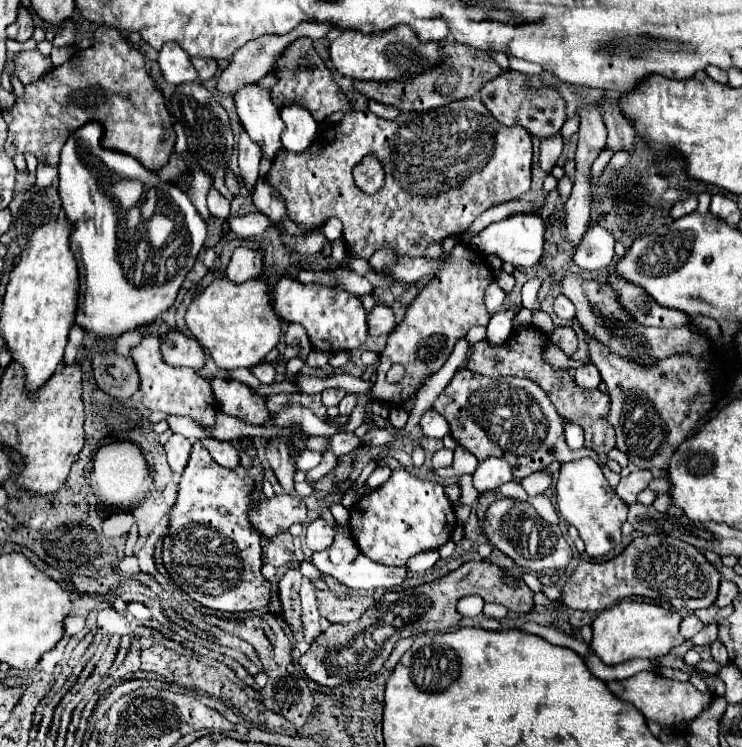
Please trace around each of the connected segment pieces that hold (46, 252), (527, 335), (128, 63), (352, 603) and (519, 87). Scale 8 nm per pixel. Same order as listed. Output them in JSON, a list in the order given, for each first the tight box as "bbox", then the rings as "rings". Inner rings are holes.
[{"bbox":[1,218,79,390],"rings":[[[63,218],[63,220],[51,220],[35,228],[35,232],[29,236],[25,250],[21,252],[19,264],[11,270],[7,292],[3,298],[1,332],[13,354],[13,360],[19,362],[27,372],[27,390],[37,390],[57,370],[57,366],[63,360],[63,348],[67,344],[69,328],[75,324],[75,302],[79,298],[79,266],[75,258],[71,258],[69,226],[71,222]]]},{"bbox":[467,326,615,456],"rings":[[[519,326],[511,332],[509,340],[493,346],[487,340],[479,340],[473,346],[473,352],[469,356],[467,368],[485,376],[517,376],[517,378],[529,378],[533,380],[537,386],[541,386],[541,390],[551,398],[553,406],[557,408],[559,416],[565,422],[573,422],[579,424],[585,432],[585,446],[595,450],[597,454],[605,456],[609,450],[615,448],[615,426],[611,426],[607,422],[607,414],[611,410],[611,400],[607,394],[599,392],[599,390],[581,390],[573,376],[569,374],[567,368],[555,368],[547,362],[545,358],[545,348],[547,344],[555,344],[559,346],[567,356],[573,356],[577,352],[577,334],[571,326],[555,326],[555,330],[551,334],[541,332],[535,326]]]},{"bbox":[3,26,175,172],"rings":[[[109,26],[97,28],[91,48],[73,54],[71,62],[47,72],[35,84],[27,84],[25,96],[17,98],[15,106],[3,112],[3,118],[9,126],[5,140],[9,156],[31,152],[55,166],[69,134],[89,120],[99,120],[105,126],[105,148],[129,154],[153,172],[161,170],[175,150],[173,118],[161,90],[145,72],[143,54]]]},{"bbox":[317,590,375,624],"rings":[[[317,590],[317,600],[319,600],[321,616],[335,624],[355,622],[365,614],[365,610],[375,606],[375,600],[371,596],[365,594],[335,596],[329,590]]]},{"bbox":[481,70,565,140],"rings":[[[507,70],[483,86],[481,100],[489,108],[489,112],[495,116],[495,120],[499,120],[505,126],[523,126],[533,138],[539,138],[539,140],[559,134],[565,122],[565,102],[561,94],[545,86],[539,76]],[[523,84],[531,84],[535,86],[535,90],[523,90]]]}]

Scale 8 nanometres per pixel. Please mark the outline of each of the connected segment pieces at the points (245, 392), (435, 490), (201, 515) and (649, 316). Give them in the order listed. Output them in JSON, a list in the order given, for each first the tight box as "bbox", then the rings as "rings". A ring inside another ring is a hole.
[{"bbox":[213,380,269,426],"rings":[[[213,380],[213,392],[215,400],[219,404],[219,410],[225,414],[237,416],[249,424],[261,426],[269,422],[269,414],[265,408],[265,400],[257,396],[247,384],[241,384],[237,380]]]},{"bbox":[349,466,457,566],"rings":[[[397,466],[383,486],[359,498],[349,514],[349,530],[357,548],[367,558],[385,566],[405,566],[415,554],[441,548],[451,540],[451,530],[457,526],[443,486],[435,480],[421,480],[403,466]]]},{"bbox":[163,442,269,612],"rings":[[[195,442],[191,448],[189,464],[179,482],[177,502],[171,508],[171,524],[169,534],[163,540],[163,564],[171,578],[199,604],[223,610],[223,612],[251,612],[267,606],[269,602],[269,582],[261,574],[261,536],[253,530],[247,518],[247,504],[259,500],[263,492],[255,492],[259,488],[251,488],[249,480],[245,482],[241,476],[229,476],[227,468],[221,468],[211,458],[209,450]],[[219,506],[227,510],[227,514],[219,514]]]},{"bbox":[619,282,689,328],"rings":[[[621,282],[619,284],[619,300],[629,310],[629,314],[643,326],[657,326],[657,328],[675,328],[675,326],[689,326],[687,314],[663,308],[647,292],[635,284]]]}]

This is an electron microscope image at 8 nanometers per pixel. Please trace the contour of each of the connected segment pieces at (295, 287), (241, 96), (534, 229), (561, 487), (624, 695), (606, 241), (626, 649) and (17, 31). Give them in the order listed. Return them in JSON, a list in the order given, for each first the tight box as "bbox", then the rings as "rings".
[{"bbox":[273,276,367,350],"rings":[[[283,276],[273,288],[273,306],[279,318],[299,322],[305,326],[311,346],[315,350],[353,350],[367,340],[367,316],[361,300],[339,288],[325,288],[317,284],[301,284],[293,276]]]},{"bbox":[233,84,285,160],"rings":[[[257,84],[243,86],[243,90],[235,92],[233,100],[245,132],[251,140],[261,144],[263,156],[273,160],[281,150],[279,136],[285,130],[285,124],[279,118],[279,108],[271,102],[271,90],[259,88]]]},{"bbox":[469,214,547,268],"rings":[[[517,214],[517,216],[511,216],[507,220],[489,224],[479,234],[473,234],[469,244],[471,244],[471,248],[479,250],[479,254],[499,256],[503,262],[509,262],[515,268],[531,268],[531,266],[537,266],[541,256],[543,256],[545,230],[547,230],[547,222],[541,216],[537,216],[537,214]]]},{"bbox":[555,458,627,558],"rings":[[[581,458],[575,462],[561,464],[561,474],[555,492],[559,516],[577,528],[579,538],[585,542],[585,552],[591,558],[609,554],[621,544],[621,524],[627,520],[627,504],[615,496],[609,488],[599,464],[591,458]]]},{"bbox":[607,672,713,730],"rings":[[[639,672],[631,678],[625,678],[625,680],[607,682],[607,686],[619,700],[631,702],[645,718],[657,720],[661,724],[661,728],[673,726],[677,730],[687,730],[689,720],[695,718],[697,714],[701,714],[701,710],[713,700],[711,694],[701,694],[689,682],[677,682],[677,680],[665,678],[665,676],[655,674],[655,672]]]},{"bbox":[573,224,613,270],"rings":[[[593,224],[587,228],[581,244],[577,246],[573,264],[581,270],[603,270],[613,262],[613,246],[613,234],[599,224]]]},{"bbox":[591,600,685,666],"rings":[[[623,600],[623,602],[617,602],[615,606],[603,610],[593,620],[591,650],[607,666],[615,666],[615,664],[621,664],[625,660],[633,660],[633,658],[653,660],[657,656],[667,654],[673,646],[677,646],[685,640],[679,634],[679,622],[681,622],[681,616],[675,610],[667,610],[667,608],[661,608],[655,604],[647,604],[647,602]]]},{"bbox":[9,6,35,42],"rings":[[[21,6],[17,22],[9,26],[9,38],[17,40],[17,42],[27,42],[33,36],[33,30],[35,30],[35,24],[33,24],[31,14],[27,8]]]}]

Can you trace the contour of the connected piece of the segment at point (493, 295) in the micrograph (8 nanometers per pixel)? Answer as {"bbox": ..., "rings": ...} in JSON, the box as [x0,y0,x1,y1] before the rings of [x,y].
{"bbox":[485,282,505,314],"rings":[[[491,282],[491,286],[487,286],[487,290],[485,290],[487,310],[493,314],[499,306],[503,306],[503,300],[505,300],[505,292],[497,286],[497,282]]]}

